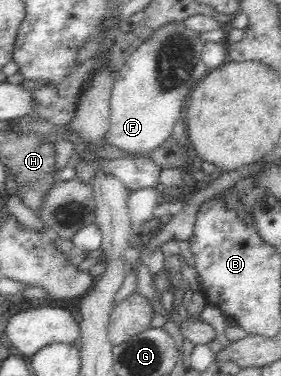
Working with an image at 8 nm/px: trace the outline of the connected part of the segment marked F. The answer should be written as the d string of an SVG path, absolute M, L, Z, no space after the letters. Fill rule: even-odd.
M184 21L160 27L142 43L125 63L116 70L110 88L110 126L104 143L116 146L130 157L149 157L149 154L172 134L179 120L184 100L199 80L209 72L201 59L202 34L184 25Z

